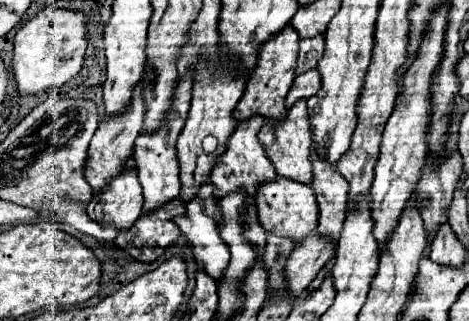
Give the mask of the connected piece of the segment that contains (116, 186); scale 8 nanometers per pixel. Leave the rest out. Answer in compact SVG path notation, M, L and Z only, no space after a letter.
M122 171L118 177L114 177L110 181L110 185L100 193L100 195L94 195L86 213L88 217L92 217L98 225L112 225L116 227L118 231L122 229L130 229L138 217L142 215L142 185L136 177L134 171Z

